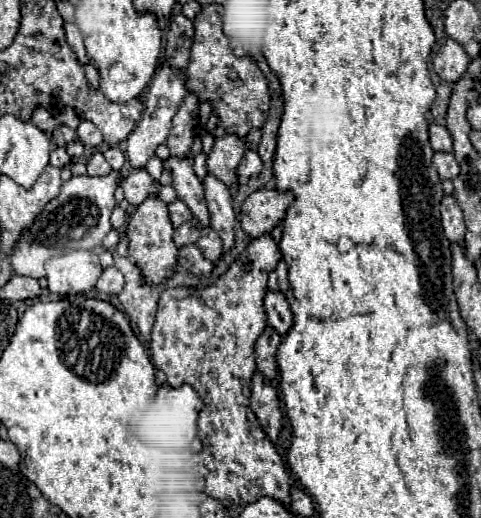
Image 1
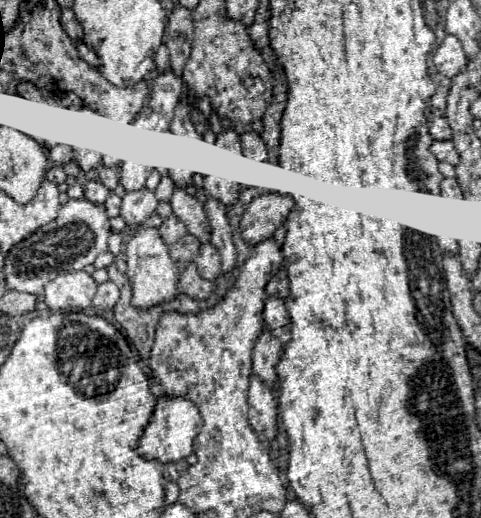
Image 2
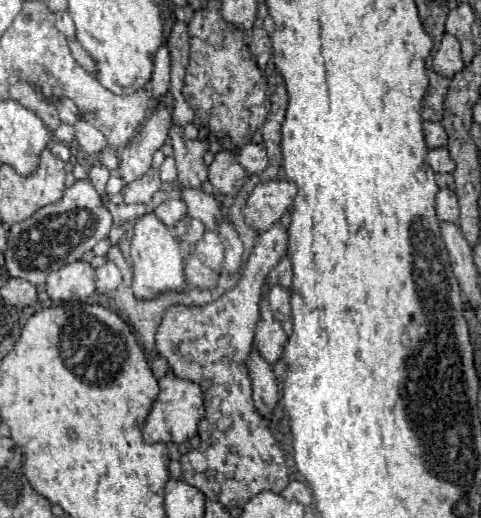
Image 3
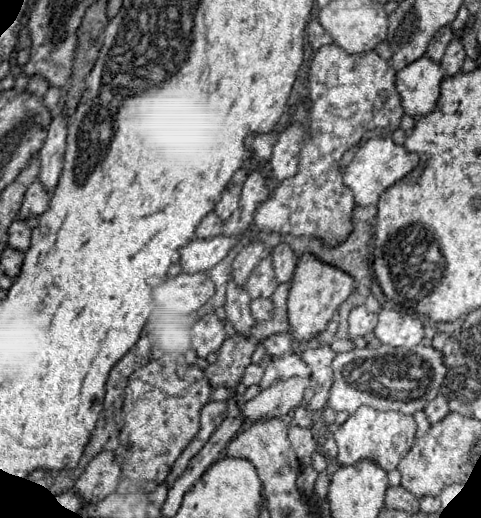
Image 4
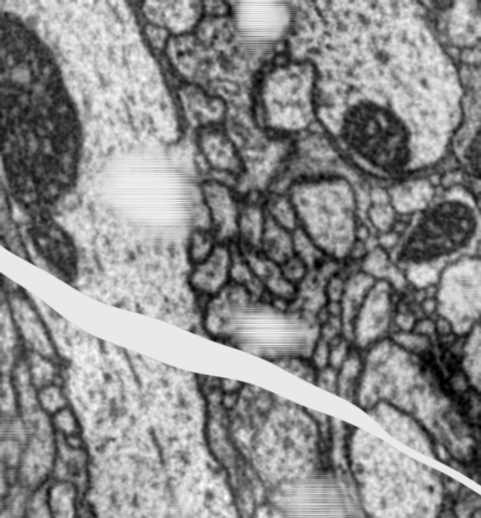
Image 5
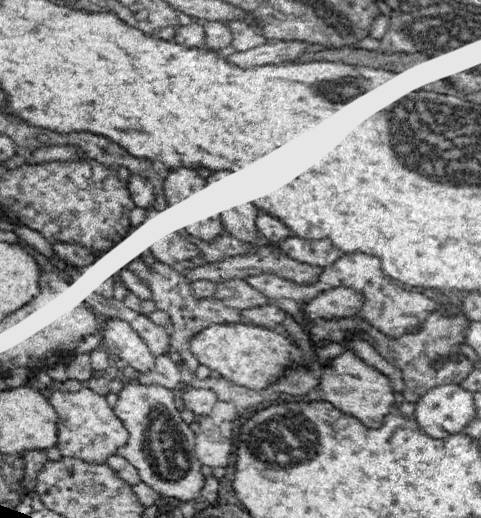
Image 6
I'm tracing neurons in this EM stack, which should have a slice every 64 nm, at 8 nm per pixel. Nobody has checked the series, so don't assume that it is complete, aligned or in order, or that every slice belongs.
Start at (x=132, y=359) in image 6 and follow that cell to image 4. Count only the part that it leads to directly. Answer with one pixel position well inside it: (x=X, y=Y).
(x=280, y=398)

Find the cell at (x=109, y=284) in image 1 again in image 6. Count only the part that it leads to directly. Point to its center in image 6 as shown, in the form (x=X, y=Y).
(x=202, y=402)

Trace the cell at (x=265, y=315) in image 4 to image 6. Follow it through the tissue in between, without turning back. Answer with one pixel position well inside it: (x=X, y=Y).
(x=203, y=289)

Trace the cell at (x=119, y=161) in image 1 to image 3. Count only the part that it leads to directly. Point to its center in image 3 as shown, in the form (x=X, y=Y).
(x=109, y=159)

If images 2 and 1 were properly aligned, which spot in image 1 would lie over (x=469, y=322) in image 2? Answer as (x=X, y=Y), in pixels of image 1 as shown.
(x=473, y=300)

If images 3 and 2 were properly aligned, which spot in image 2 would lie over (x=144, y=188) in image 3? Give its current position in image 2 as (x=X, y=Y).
(x=140, y=207)

